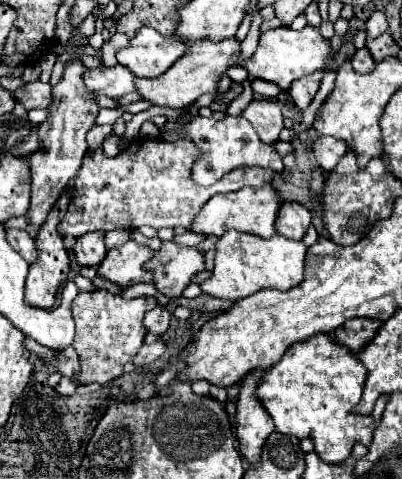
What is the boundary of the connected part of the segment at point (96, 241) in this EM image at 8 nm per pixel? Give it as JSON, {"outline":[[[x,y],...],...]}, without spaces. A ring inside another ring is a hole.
{"outline":[[[89,232],[81,238],[77,238],[75,248],[73,248],[75,260],[81,266],[99,266],[107,254],[103,238],[105,238],[105,232]]]}

